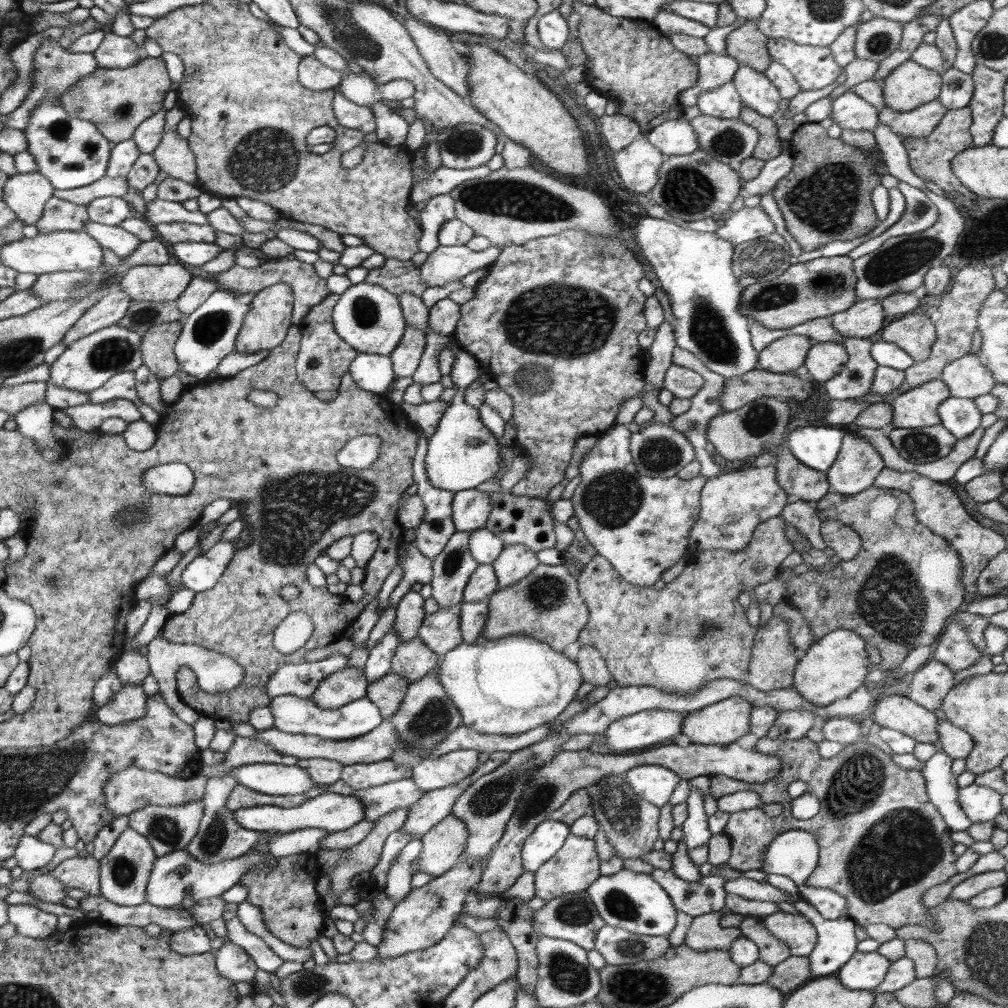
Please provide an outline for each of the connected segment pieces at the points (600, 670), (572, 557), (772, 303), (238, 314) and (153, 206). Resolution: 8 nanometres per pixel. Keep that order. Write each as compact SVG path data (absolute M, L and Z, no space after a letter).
M582 644L574 661L578 664L578 668L580 668L582 680L592 684L594 688L606 686L613 678L605 660L594 646L584 646Z
M572 515L566 524L570 527L570 530L574 532L574 539L572 540L572 544L570 544L564 552L561 552L561 555L564 564L570 568L571 572L578 575L583 567L585 567L597 553L594 546L590 545L589 540L586 538L586 535L584 535L584 531L582 531L576 515Z
M846 256L815 258L809 262L792 264L778 277L764 278L742 290L739 314L760 322L767 330L783 330L799 326L814 318L828 317L843 312L857 302L856 278L852 269L853 259Z
M218 289L193 314L183 319L183 328L174 346L179 370L203 382L220 361L235 350L235 337L249 312L249 306L240 304L237 297L234 293Z
M154 198L146 203L146 220L153 226L170 224L170 222L190 222L190 224L210 225L205 214L198 211L186 210L181 202Z

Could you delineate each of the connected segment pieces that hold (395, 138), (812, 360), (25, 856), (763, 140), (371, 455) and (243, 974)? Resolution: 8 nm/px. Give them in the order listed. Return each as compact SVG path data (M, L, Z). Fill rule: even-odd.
M381 102L370 105L370 110L375 116L378 141L390 146L405 142L409 130L408 120Z
M820 342L808 351L804 366L808 369L810 378L824 383L836 376L848 362L848 353L843 345L832 342Z
M25 834L20 838L14 853L18 866L30 872L37 868L44 868L52 860L55 851L56 848L51 844Z
M743 105L739 119L758 130L759 141L753 152L754 157L766 162L782 153L782 138L778 136L774 117L762 116L756 109Z
M364 434L352 438L337 454L337 461L346 469L368 469L376 461L380 451L380 438L374 434Z
M229 941L224 942L214 955L216 969L220 975L235 983L242 981L252 984L258 967L242 947Z

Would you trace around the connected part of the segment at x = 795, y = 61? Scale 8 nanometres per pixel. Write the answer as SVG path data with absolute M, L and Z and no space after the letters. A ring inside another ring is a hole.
M769 38L768 53L794 75L801 90L820 90L843 75L830 47L796 44L786 38Z

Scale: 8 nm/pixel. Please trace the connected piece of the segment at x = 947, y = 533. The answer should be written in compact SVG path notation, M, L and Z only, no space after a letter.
M884 467L874 480L874 487L886 489L898 489L906 492L917 504L915 517L918 522L928 527L934 534L942 536L948 545L960 555L964 586L974 584L990 559L1007 549L1004 535L991 528L978 523L970 515L958 494L944 483L936 482L931 478L922 476L917 472L898 472Z

